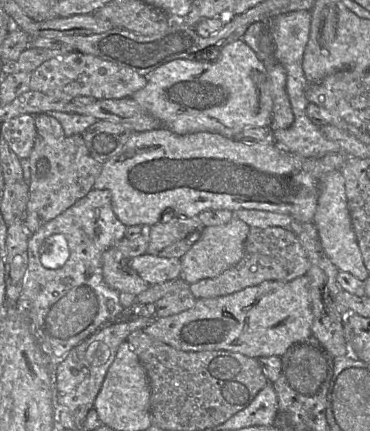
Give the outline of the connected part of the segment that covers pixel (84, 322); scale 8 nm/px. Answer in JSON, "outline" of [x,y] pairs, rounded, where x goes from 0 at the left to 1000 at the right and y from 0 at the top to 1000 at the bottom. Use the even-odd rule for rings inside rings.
{"outline":[[[249,439],[192,480],[116,520],[76,555],[73,624],[43,717],[73,731],[86,775],[116,817],[141,821],[151,833],[168,835],[197,805],[276,756],[311,747],[308,740],[332,724],[324,677],[286,659],[276,629],[276,589],[338,550],[343,531],[305,492],[300,466],[295,441]]]}

